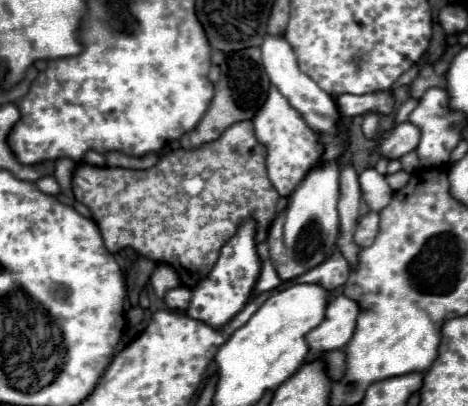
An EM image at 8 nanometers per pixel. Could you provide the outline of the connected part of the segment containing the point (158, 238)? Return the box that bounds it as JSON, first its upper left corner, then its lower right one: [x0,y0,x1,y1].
[73,122,279,288]

